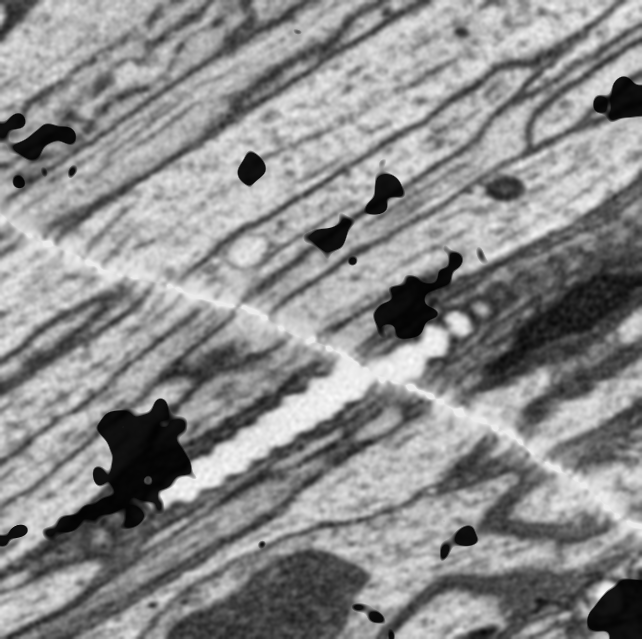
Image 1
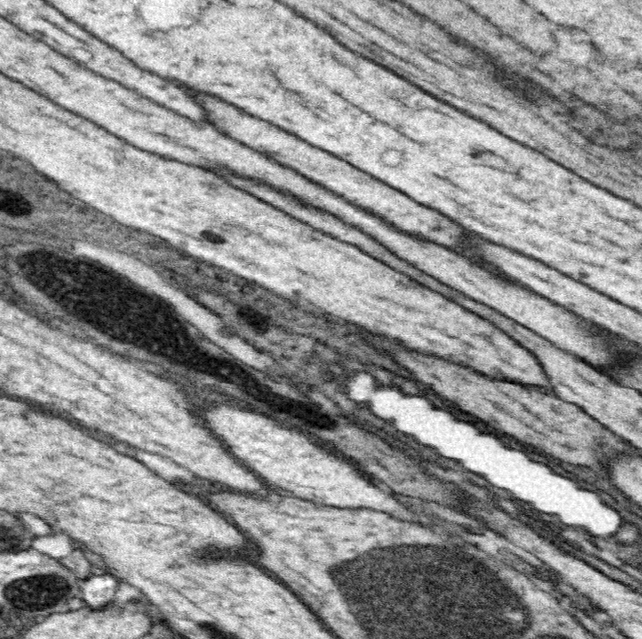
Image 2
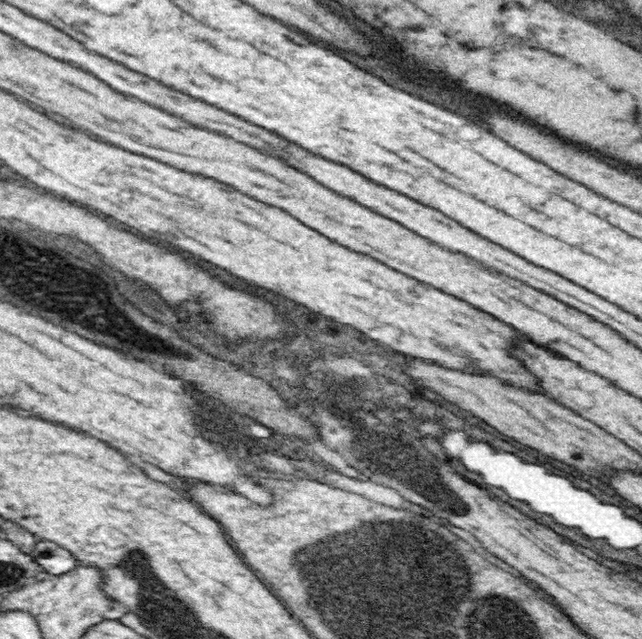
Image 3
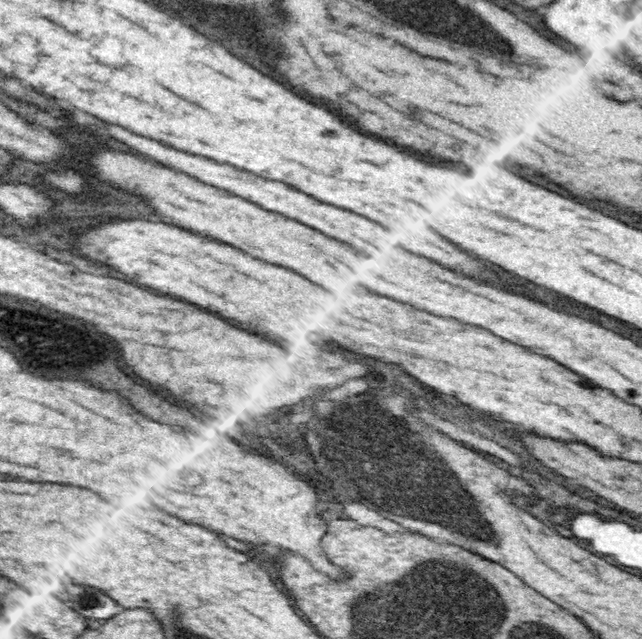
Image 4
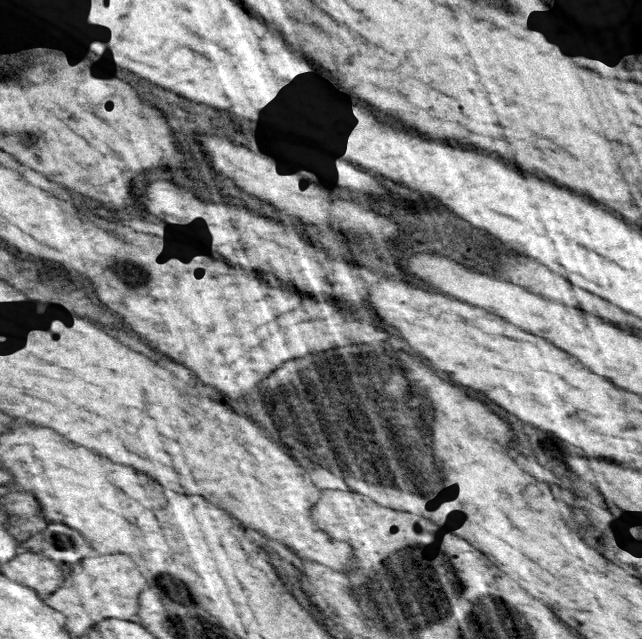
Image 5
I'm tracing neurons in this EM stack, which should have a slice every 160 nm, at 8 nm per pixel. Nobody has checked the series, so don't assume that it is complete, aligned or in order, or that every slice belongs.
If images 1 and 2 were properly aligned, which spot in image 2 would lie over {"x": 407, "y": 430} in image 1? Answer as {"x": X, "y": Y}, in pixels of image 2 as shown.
{"x": 280, "y": 428}

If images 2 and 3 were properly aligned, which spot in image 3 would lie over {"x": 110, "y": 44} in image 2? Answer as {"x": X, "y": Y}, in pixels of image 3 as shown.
{"x": 51, "y": 28}

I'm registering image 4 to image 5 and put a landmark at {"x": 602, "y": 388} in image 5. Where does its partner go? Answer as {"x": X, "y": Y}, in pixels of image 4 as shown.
{"x": 619, "y": 398}

